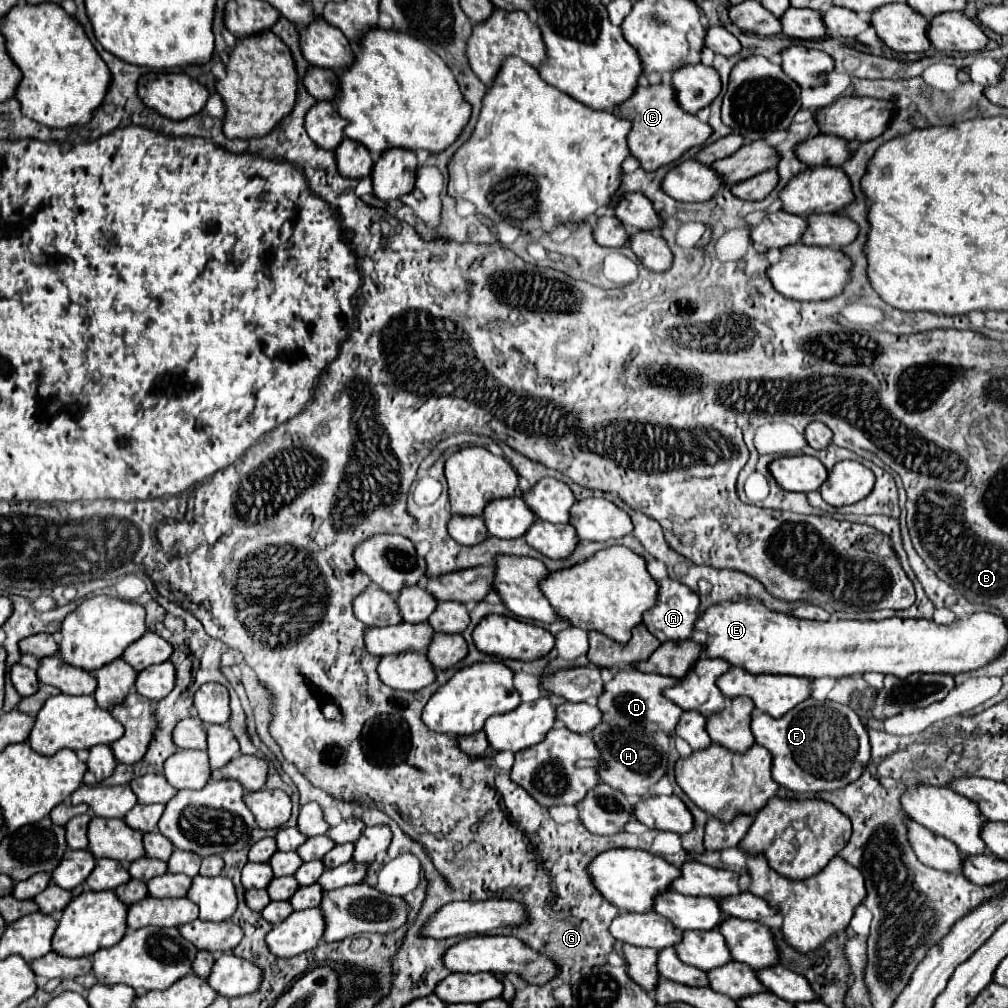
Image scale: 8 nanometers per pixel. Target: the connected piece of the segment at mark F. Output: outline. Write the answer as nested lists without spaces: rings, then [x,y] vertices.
[[[808,698],[782,718],[754,714],[750,728],[756,744],[772,754],[772,778],[792,792],[816,794],[822,790],[838,790],[854,782],[870,758],[868,732],[858,714],[830,700],[820,702]]]

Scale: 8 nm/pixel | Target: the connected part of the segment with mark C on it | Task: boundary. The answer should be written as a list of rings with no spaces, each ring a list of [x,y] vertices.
[[[652,84],[648,88],[638,86],[634,94],[630,96],[630,100],[614,106],[612,112],[614,116],[620,116],[620,118],[628,116],[628,120],[632,122],[632,130],[628,134],[628,148],[630,148],[630,154],[648,172],[674,162],[692,146],[702,146],[712,134],[712,128],[708,124],[700,122],[692,114],[686,114],[678,106],[670,84]]]

